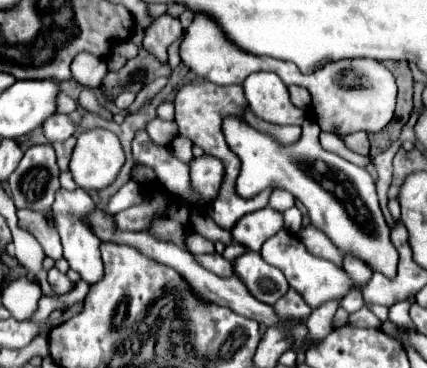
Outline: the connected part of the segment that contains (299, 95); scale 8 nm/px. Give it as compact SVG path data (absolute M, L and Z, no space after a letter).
M290 86L288 92L290 92L290 98L292 98L294 106L300 106L300 108L306 110L306 112L310 110L310 96L308 96L306 90L302 90L302 88L298 88L298 86Z

